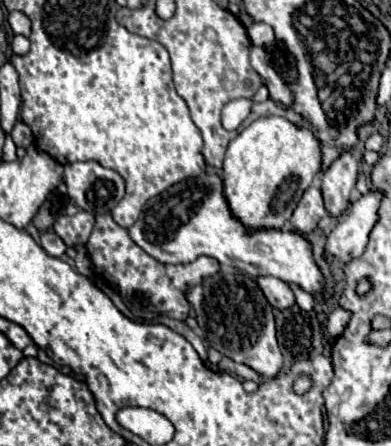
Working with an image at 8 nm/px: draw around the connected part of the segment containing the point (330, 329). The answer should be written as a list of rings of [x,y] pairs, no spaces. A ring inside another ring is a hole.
[[[344,308],[332,310],[332,312],[328,314],[328,326],[326,326],[326,332],[328,332],[332,338],[340,336],[340,334],[344,332],[346,324],[348,324],[348,318],[350,318],[348,310],[344,310]]]

